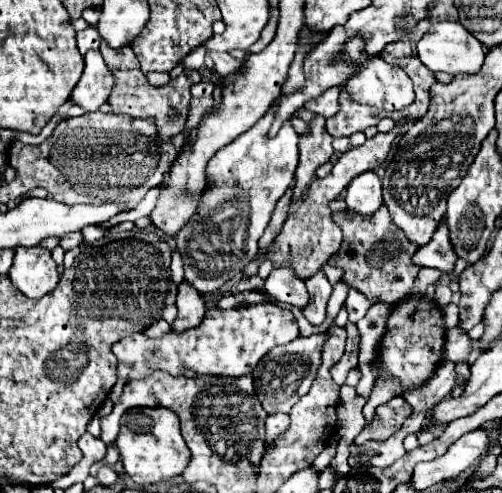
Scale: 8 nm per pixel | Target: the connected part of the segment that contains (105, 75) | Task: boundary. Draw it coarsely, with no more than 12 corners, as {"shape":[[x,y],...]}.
{"shape":[[99,52],[85,70],[69,100],[95,112],[111,94],[113,74]]}

